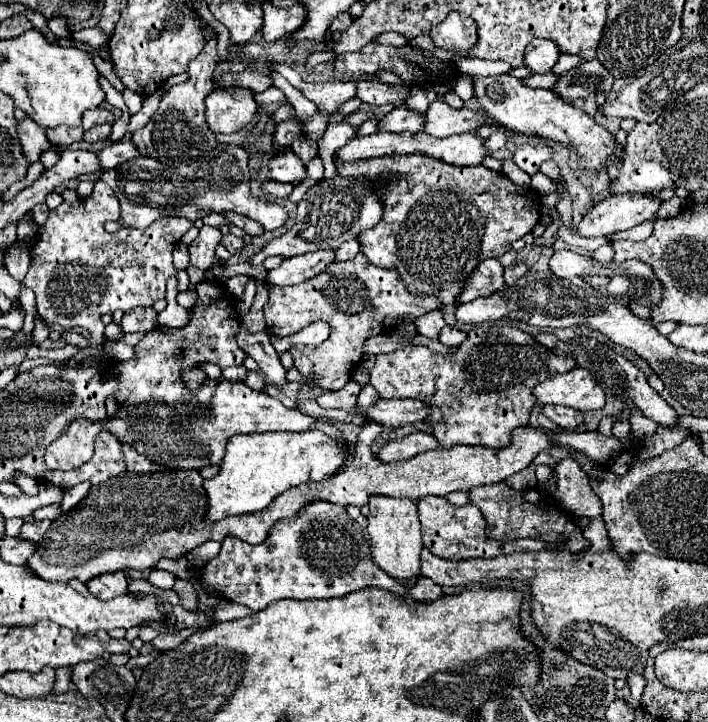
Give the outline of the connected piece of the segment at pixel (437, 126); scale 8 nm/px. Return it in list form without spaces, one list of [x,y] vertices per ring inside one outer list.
[[[434,100],[428,108],[424,132],[436,138],[448,138],[452,134],[478,130],[480,126],[492,124],[492,122],[496,124],[496,120],[492,120],[490,116],[484,116],[482,112],[474,112],[468,108],[454,110],[444,100]]]

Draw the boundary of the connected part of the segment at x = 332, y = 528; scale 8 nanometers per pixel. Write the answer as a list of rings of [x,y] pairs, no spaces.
[[[312,502],[290,520],[280,520],[258,546],[228,536],[220,554],[200,572],[204,582],[220,596],[248,606],[252,612],[282,598],[336,598],[368,586],[406,598],[406,588],[372,562],[370,544],[364,540],[360,524],[350,520],[346,508],[330,502]]]

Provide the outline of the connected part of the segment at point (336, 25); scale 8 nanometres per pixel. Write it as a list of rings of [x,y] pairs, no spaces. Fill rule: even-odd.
[[[344,12],[344,14],[338,14],[338,16],[332,20],[330,30],[332,30],[332,32],[342,32],[342,30],[346,30],[350,24],[352,24],[352,18],[350,18],[348,12]]]

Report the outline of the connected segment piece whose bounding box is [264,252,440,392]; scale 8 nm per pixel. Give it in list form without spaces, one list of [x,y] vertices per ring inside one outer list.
[[[358,252],[354,260],[334,262],[324,272],[320,272],[318,276],[314,276],[306,282],[300,282],[296,286],[286,286],[286,288],[276,288],[276,286],[270,288],[270,300],[264,306],[264,316],[266,316],[266,330],[276,336],[296,334],[302,328],[306,328],[308,324],[318,322],[318,320],[324,320],[326,324],[330,324],[330,336],[326,342],[322,342],[320,346],[292,346],[288,352],[294,358],[294,368],[304,376],[304,384],[332,392],[332,390],[340,390],[350,380],[350,372],[364,358],[364,342],[368,338],[388,334],[390,330],[394,332],[398,328],[400,320],[404,320],[404,318],[414,320],[414,318],[422,316],[424,312],[436,310],[436,308],[440,308],[440,302],[434,296],[416,296],[416,294],[408,292],[404,280],[400,280],[400,274],[396,274],[388,268],[374,266],[362,252]]]

